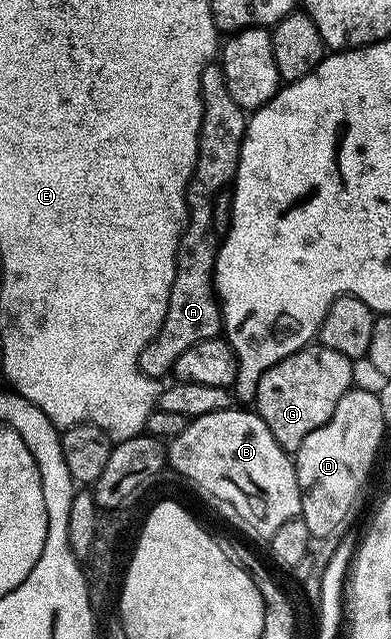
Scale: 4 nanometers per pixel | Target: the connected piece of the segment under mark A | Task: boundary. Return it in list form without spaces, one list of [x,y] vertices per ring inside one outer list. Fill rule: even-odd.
[[[221,63],[207,64],[200,78],[200,90],[202,121],[198,135],[198,157],[186,191],[188,219],[178,243],[176,274],[168,298],[168,314],[164,314],[164,322],[152,342],[140,350],[138,359],[140,370],[153,380],[162,380],[166,375],[169,377],[174,371],[176,358],[180,358],[184,350],[196,346],[196,342],[215,339],[222,332],[222,309],[214,290],[214,263],[220,236],[213,228],[213,206],[220,190],[227,188],[238,172],[238,159],[248,116],[228,91]]]

